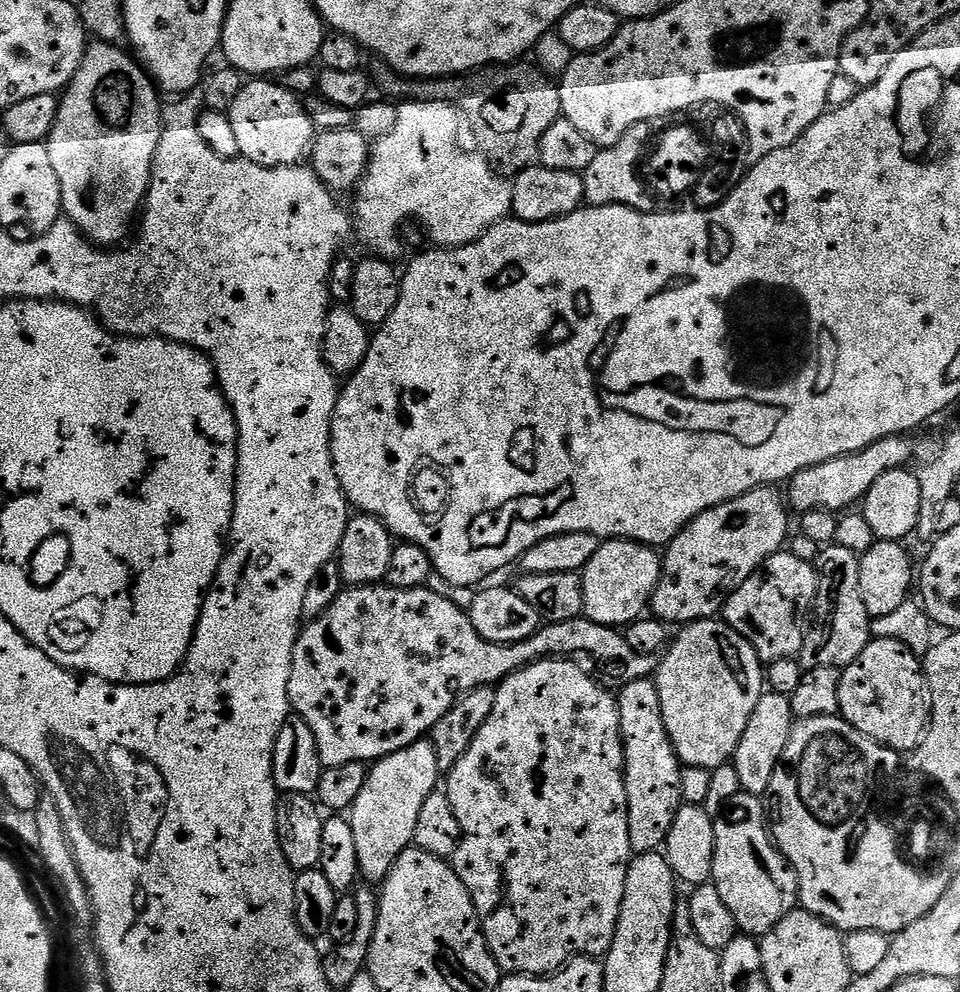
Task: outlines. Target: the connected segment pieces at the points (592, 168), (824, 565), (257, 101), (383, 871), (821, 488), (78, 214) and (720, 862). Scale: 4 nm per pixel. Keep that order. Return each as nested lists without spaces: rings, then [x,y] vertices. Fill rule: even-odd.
[[[647,123],[636,124],[630,130],[626,130],[626,134],[622,134],[622,138],[618,142],[614,142],[614,146],[597,151],[594,162],[590,162],[590,166],[586,166],[586,170],[582,173],[585,205],[601,208],[617,204],[618,206],[634,208],[638,212],[653,211],[654,200],[642,179],[640,169],[646,145],[650,140],[648,128]],[[644,143],[646,143],[645,148]]]
[[[833,542],[821,547],[814,561],[819,576],[818,592],[821,597],[824,595],[824,601],[820,604],[820,620],[824,623],[824,641],[814,645],[812,649],[809,647],[799,657],[798,663],[804,670],[818,666],[843,670],[854,663],[858,654],[866,650],[868,641],[873,639],[873,617],[869,616],[866,610],[866,602],[862,602],[862,590],[858,586],[860,556],[840,543]]]
[[[252,78],[238,90],[234,106],[227,112],[230,126],[238,141],[238,150],[243,159],[258,162],[258,166],[299,165],[309,155],[312,141],[318,135],[318,128],[312,125],[306,109],[300,105],[301,97],[272,78]]]
[[[431,739],[415,740],[410,746],[384,756],[369,767],[366,786],[354,798],[354,806],[347,817],[354,830],[354,847],[358,850],[360,876],[369,885],[379,885],[388,877],[394,862],[407,848],[413,847],[414,829],[418,826],[418,813],[422,802],[437,791],[442,773],[434,754]]]
[[[907,435],[887,436],[874,442],[869,448],[863,448],[861,452],[830,458],[826,462],[818,462],[818,466],[810,466],[794,474],[786,484],[787,507],[796,514],[810,510],[826,510],[840,514],[843,513],[843,508],[848,508],[851,504],[859,505],[870,486],[874,486],[874,482],[878,482],[882,474],[911,465],[912,444],[908,440],[911,439]]]
[[[92,42],[85,47],[74,78],[59,97],[58,114],[46,141],[62,190],[63,215],[97,246],[119,245],[128,227],[133,227],[152,183],[152,163],[162,127],[161,93],[157,85],[127,51],[116,47],[120,46],[112,42]]]
[[[742,790],[715,813],[711,883],[734,914],[737,929],[753,938],[762,938],[797,907],[796,874],[772,839],[761,797]]]

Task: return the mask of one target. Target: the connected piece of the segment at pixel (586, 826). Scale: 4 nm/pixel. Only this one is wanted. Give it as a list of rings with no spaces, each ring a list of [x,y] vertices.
[[[549,658],[547,660],[535,660],[532,664],[527,664],[525,668],[519,668],[514,674],[510,674],[505,680],[501,680],[496,688],[496,697],[494,698],[494,710],[490,710],[490,718],[482,722],[482,730],[474,734],[474,742],[470,742],[470,750],[458,758],[458,766],[454,766],[452,771],[447,773],[446,791],[450,798],[450,806],[454,806],[454,814],[460,823],[461,837],[460,845],[456,848],[456,853],[450,858],[452,869],[462,878],[470,898],[474,902],[476,912],[480,915],[480,928],[484,931],[484,937],[488,943],[488,949],[492,951],[492,956],[501,969],[508,974],[527,974],[529,976],[542,976],[551,974],[564,967],[569,960],[578,956],[590,956],[593,958],[603,957],[610,950],[612,939],[616,933],[616,923],[618,914],[622,906],[622,894],[626,886],[626,870],[628,861],[633,855],[628,837],[628,803],[626,802],[626,782],[624,781],[624,740],[620,736],[620,705],[617,697],[603,684],[598,683],[593,676],[587,676],[580,668],[580,665],[571,658]]]

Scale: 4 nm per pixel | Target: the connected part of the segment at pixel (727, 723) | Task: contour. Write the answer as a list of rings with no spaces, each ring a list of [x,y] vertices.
[[[723,619],[695,620],[677,632],[680,633],[677,636],[675,633],[666,651],[659,657],[658,667],[654,673],[662,706],[664,729],[681,765],[714,769],[729,763],[735,757],[738,742],[742,742],[742,734],[746,734],[746,722],[750,722],[754,706],[758,706],[760,697],[766,691],[763,672],[765,669],[762,667],[759,654],[750,646],[750,642],[725,624]]]

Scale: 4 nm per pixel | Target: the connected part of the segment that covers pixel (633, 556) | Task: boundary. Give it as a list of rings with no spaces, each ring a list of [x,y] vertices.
[[[605,539],[582,569],[583,615],[607,628],[623,629],[641,619],[660,581],[662,556],[655,547],[636,540]]]

